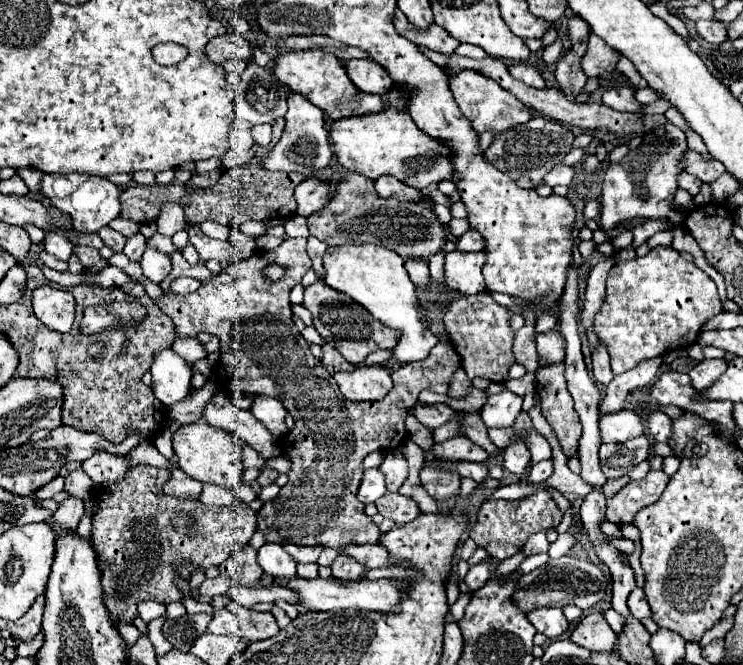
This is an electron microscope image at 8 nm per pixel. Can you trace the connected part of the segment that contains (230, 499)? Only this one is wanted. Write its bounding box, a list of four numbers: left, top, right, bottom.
[203,484,235,506]

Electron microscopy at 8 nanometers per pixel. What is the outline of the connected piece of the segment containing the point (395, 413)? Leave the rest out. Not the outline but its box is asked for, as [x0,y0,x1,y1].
[157,238,461,550]

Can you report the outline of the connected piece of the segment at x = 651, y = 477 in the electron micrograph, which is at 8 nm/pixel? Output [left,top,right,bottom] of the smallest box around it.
[605,470,669,526]

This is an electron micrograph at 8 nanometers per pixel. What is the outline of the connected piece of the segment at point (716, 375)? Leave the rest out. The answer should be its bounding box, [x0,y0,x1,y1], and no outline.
[689,358,727,392]

